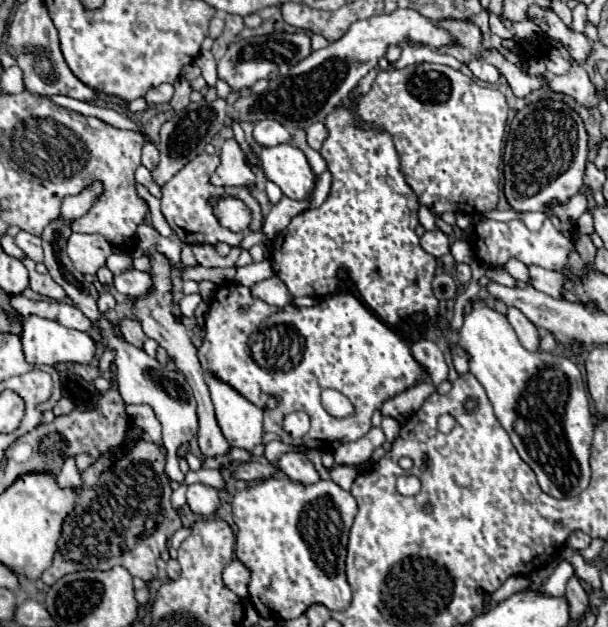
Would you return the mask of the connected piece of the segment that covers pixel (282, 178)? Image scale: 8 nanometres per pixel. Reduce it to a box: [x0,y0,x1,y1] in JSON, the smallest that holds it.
[262,145,314,199]

